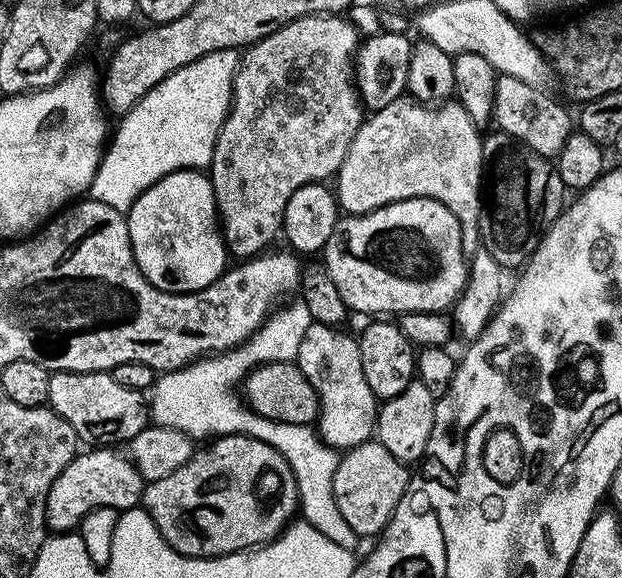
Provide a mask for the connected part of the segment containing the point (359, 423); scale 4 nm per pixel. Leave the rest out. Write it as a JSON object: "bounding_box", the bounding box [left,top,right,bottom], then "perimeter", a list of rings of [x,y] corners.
{"bounding_box":[296,322,378,451],"perimeter":[[[312,322],[298,347],[296,365],[306,381],[317,391],[319,416],[316,430],[326,445],[346,451],[370,440],[378,424],[378,398],[365,380],[358,340],[345,330],[327,324]]]}

